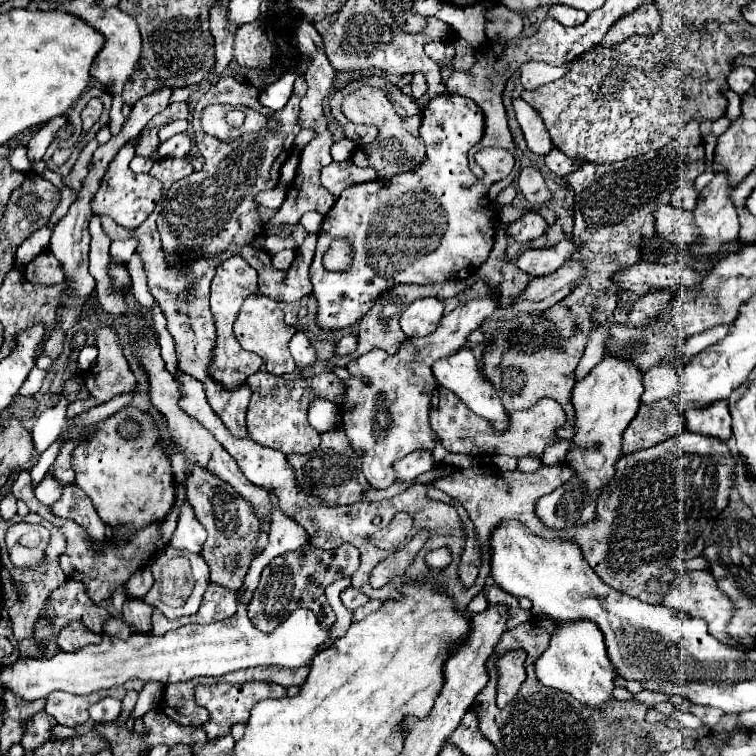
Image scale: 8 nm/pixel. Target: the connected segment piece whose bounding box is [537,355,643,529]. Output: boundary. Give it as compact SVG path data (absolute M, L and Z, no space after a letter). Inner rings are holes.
M605 355L585 379L577 381L573 389L575 405L575 447L567 455L567 463L577 471L569 483L561 485L553 493L545 495L537 503L537 515L551 529L561 529L571 523L587 523L595 517L595 499L599 489L613 477L613 463L621 457L623 431L639 409L639 397L643 393L643 373L635 363Z

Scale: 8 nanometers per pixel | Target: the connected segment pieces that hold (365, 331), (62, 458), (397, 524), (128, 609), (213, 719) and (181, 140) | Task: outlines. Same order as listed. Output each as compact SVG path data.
M445 281L445 283L437 283L437 285L413 285L413 283L403 283L403 285L395 285L391 287L389 291L381 293L373 307L367 311L367 315L359 321L359 345L357 345L357 351L355 355L363 355L367 353L369 349L373 347L379 347L387 353L393 353L397 349L397 343L401 343L401 339L405 339L405 333L401 331L399 327L399 317L401 313L405 311L407 305L411 305L415 299L419 297L439 297L439 299L447 299L447 297L453 297L457 293L461 293L463 289L467 289L469 283L465 281L459 281L459 283L451 283L451 281Z
M67 441L61 447L61 451L59 451L59 455L57 455L55 463L53 463L53 477L61 485L69 485L69 483L75 481L75 473L71 469L71 451L73 451L73 441Z
M399 513L386 529L373 533L373 545L381 549L395 549L399 543L407 539L411 525L413 525L413 519L407 513Z
M129 597L123 603L123 619L141 633L151 633L151 613L153 607L143 599Z
M249 681L243 685L229 685L229 683L215 683L207 687L197 687L197 703L203 705L209 711L209 721L203 725L205 733L209 737L217 735L229 735L231 725L235 723L245 723L251 715L251 709L255 703L263 699L281 699L287 695L287 689L281 685L265 683L265 681Z
M177 133L173 135L171 139L163 141L157 149L159 157L183 157L189 153L189 147L191 147L191 137L189 133Z

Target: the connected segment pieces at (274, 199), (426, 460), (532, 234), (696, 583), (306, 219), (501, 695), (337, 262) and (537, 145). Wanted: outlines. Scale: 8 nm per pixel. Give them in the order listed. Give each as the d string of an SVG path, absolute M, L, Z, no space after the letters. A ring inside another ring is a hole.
M277 185L273 191L263 191L261 195L257 195L257 203L265 205L265 207L269 207L269 209L279 209L279 207L283 205L285 197L287 197L285 187L279 187L279 185Z
M415 451L415 453L409 453L403 459L399 459L399 461L393 463L395 483L413 481L417 475L429 471L431 467L433 467L431 451Z
M525 213L523 217L519 217L507 227L507 233L515 241L531 241L531 239L541 237L545 229L547 229L547 223L539 213Z
M689 571L689 573L683 573L683 575L677 575L675 581L673 581L673 587L669 591L669 595L663 597L663 605L665 607L671 607L671 609L677 609L681 613L687 613L691 617L701 617L707 621L709 625L709 633L725 643L725 645L731 645L731 647L739 647L739 649L745 649L743 645L739 645L739 641L733 641L729 635L727 635L727 623L731 621L733 613L735 613L735 607L731 603L731 599L719 589L717 585L717 579L713 577L711 571Z
M315 211L305 213L300 220L300 224L305 227L307 233L317 233L321 223L323 223L323 215Z
M509 651L497 661L499 669L499 685L497 685L496 703L500 709L509 704L509 701L517 695L521 683L525 681L525 669L523 669L525 653L523 651Z
M333 239L323 257L323 265L330 271L344 271L350 267L353 251L346 239Z
M521 97L513 99L513 109L517 115L517 123L525 133L525 141L527 141L529 149L537 155L547 155L553 149L553 143L551 143L551 137L545 129L541 115Z

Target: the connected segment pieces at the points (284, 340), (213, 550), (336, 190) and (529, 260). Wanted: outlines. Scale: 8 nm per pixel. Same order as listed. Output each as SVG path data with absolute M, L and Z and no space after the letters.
M251 293L249 297L245 297L241 311L239 311L235 325L233 325L233 331L235 331L235 337L245 351L253 351L265 361L265 367L269 373L273 373L273 375L293 373L295 361L293 361L289 351L289 341L297 329L292 325L285 325L283 311L277 305L277 301L273 301L261 293Z
M199 465L193 467L191 473L187 475L185 491L187 491L187 501L195 509L197 519L207 529L207 541L203 545L201 555L209 565L211 581L237 591L253 559L251 553L255 549L257 533L259 533L259 519L255 517L253 505L249 505L249 501L243 499L229 483L225 483L223 479L219 479L211 471L205 471Z
M343 161L343 163L331 162L321 170L321 187L327 189L333 195L339 195L343 189L357 185L357 183L369 183L375 181L377 173L367 169L357 167L353 161Z
M563 239L559 241L555 247L549 249L527 249L519 259L517 259L517 267L527 271L529 275L537 277L537 275L545 275L545 273L553 273L559 265L563 265L577 249L581 247L579 241L575 239Z

